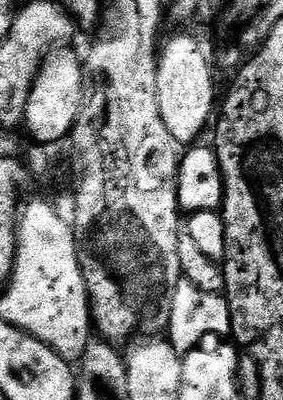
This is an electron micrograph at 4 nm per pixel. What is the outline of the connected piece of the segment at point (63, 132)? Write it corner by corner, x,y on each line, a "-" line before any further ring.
63,47
58,51
52,51
47,54
43,65
39,68
39,73
35,77
35,85
29,95
27,104
27,120
25,129
28,129
36,137
38,144
43,147
51,147
54,141
59,141
63,136
65,138
75,127
75,121
81,116
79,108
83,105
83,81
85,82
85,65
75,53
70,53
70,48

